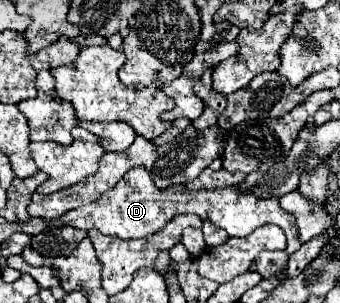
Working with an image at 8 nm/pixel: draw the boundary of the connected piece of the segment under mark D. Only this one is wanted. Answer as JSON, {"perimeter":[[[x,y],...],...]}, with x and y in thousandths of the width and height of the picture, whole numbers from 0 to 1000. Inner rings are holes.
{"perimeter":[[[388,554],[371,568],[371,581],[324,620],[294,660],[218,686],[194,700],[182,719],[141,733],[153,752],[182,752],[182,746],[212,746],[229,759],[294,759],[300,772],[318,779],[347,779],[359,792],[400,792],[400,785],[429,785],[488,746],[494,726],[518,706],[582,706],[600,726],[618,726],[641,752],[665,759],[676,779],[729,779],[741,759],[753,759],[771,739],[812,739],[841,766],[847,785],[847,838],[859,845],[888,799],[876,792],[876,746],[859,706],[829,693],[812,653],[800,660],[771,660],[741,647],[735,634],[694,634],[694,620],[659,620],[659,627],[553,627],[547,614],[500,614],[488,627],[465,627],[453,601],[441,594],[429,554]]]}

